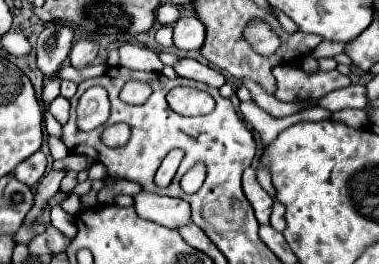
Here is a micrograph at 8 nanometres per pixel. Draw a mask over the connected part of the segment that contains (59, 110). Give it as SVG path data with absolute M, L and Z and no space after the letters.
M59 95L49 105L49 111L53 113L53 117L63 125L67 119L69 119L69 100Z

